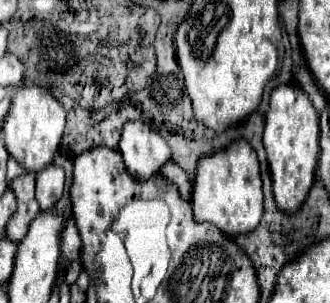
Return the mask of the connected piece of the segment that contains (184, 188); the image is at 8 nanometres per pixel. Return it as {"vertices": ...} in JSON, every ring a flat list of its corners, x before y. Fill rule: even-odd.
{"vertices":[[167,161,161,167,161,175,165,175,165,179,169,179,171,183,175,183,179,187,179,193,183,199,191,197,191,179,185,175,185,171,179,165,175,165,173,161]]}

